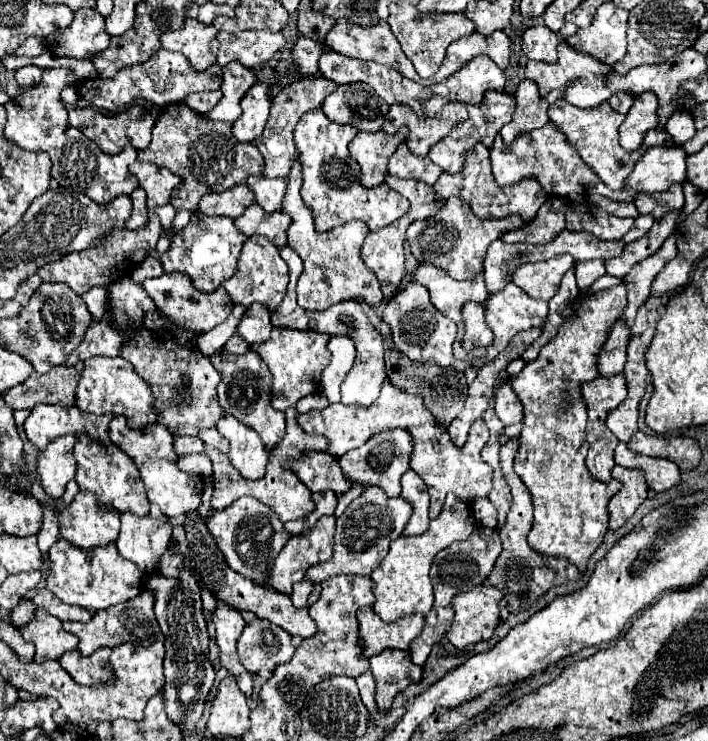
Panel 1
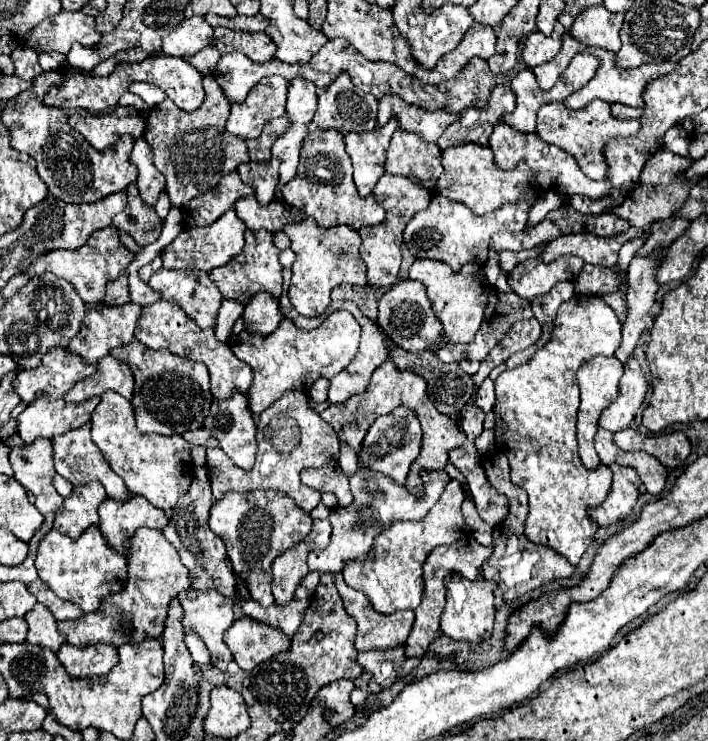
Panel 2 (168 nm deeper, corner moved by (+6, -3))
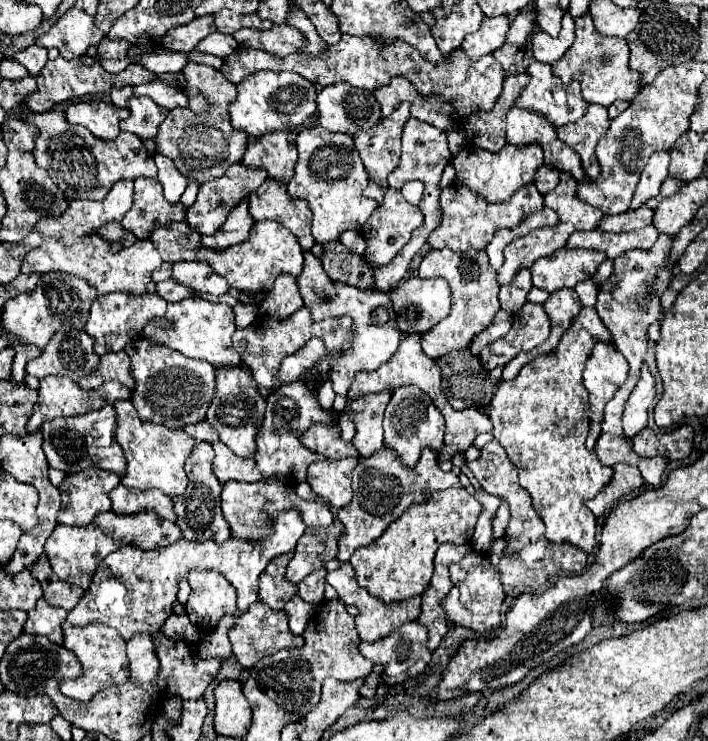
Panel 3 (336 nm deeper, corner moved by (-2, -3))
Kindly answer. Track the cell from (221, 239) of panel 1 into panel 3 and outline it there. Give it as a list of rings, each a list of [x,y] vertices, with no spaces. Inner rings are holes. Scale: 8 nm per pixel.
[[[244,199],[236,207],[236,211],[232,211],[232,215],[228,215],[228,219],[226,219],[224,227],[220,227],[220,231],[216,231],[214,235],[202,237],[202,247],[224,249],[234,243],[240,243],[240,241],[248,239],[248,231],[252,225],[254,225],[254,219],[248,213],[248,199]]]

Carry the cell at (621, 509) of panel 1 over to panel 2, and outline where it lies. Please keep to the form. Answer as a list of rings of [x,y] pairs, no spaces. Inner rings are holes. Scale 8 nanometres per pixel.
[[[612,463],[610,469],[614,473],[610,495],[606,497],[606,501],[600,507],[590,511],[592,519],[600,527],[608,527],[616,521],[626,519],[632,513],[634,503],[640,495],[641,481],[632,467]]]

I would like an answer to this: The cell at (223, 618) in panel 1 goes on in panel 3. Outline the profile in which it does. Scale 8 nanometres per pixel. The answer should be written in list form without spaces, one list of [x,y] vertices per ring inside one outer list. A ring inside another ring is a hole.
[[[190,571],[192,593],[186,601],[186,613],[198,627],[216,627],[220,617],[236,613],[236,589],[216,571]]]

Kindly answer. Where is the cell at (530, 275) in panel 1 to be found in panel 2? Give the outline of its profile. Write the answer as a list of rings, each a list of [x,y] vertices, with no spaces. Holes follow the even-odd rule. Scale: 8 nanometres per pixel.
[[[560,257],[552,263],[542,263],[542,259],[528,259],[512,269],[508,275],[508,285],[512,291],[532,301],[538,295],[548,293],[558,281],[574,281],[582,269],[584,261],[576,257]]]

